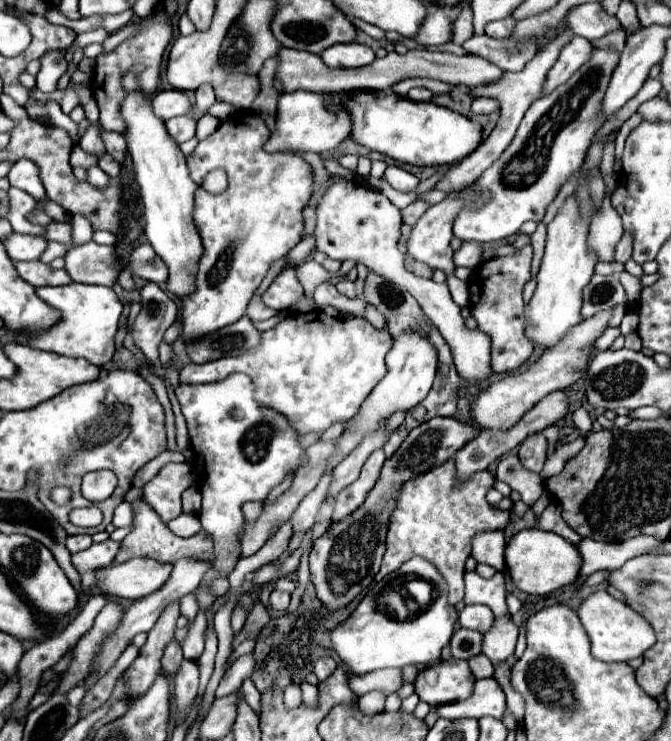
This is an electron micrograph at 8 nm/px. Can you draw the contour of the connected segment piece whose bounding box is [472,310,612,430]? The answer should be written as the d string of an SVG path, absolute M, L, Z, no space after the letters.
M604 310L580 322L576 328L572 328L572 332L568 332L568 336L564 336L564 342L560 342L560 346L544 352L530 370L522 374L508 374L502 380L490 384L486 390L482 390L472 404L472 418L476 420L476 426L488 430L506 430L514 426L524 416L524 412L528 412L544 396L554 390L564 390L572 386L578 378L582 378L590 358L590 348L594 346L596 338L606 330L610 314L612 310Z

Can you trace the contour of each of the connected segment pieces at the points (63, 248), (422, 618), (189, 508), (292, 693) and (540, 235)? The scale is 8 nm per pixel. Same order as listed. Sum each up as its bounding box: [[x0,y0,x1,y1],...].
[[42,242,70,264],[332,556,458,674],[182,486,200,514],[283,683,302,705],[530,222,546,276]]

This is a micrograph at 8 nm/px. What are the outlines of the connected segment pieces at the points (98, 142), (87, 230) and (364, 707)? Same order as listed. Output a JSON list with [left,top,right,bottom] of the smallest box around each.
[[78,124,104,156],[72,216,92,244],[358,692,386,714]]

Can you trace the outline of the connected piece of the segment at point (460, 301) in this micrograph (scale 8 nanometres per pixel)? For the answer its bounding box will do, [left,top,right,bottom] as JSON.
[408,186,492,306]

